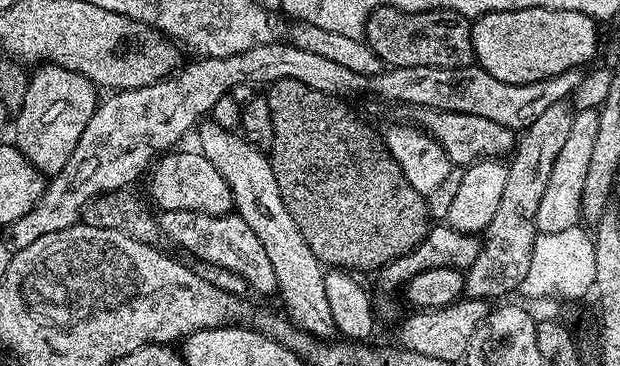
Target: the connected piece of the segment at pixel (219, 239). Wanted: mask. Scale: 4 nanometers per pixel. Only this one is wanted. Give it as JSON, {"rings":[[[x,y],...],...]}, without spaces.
{"rings":[[[163,211],[158,214],[158,223],[166,240],[180,245],[187,253],[196,257],[196,262],[215,264],[217,267],[236,272],[241,279],[247,281],[252,290],[259,293],[274,294],[279,288],[277,275],[273,273],[273,263],[269,261],[269,255],[265,255],[265,247],[261,247],[261,239],[249,231],[249,223],[241,219],[234,212],[223,214],[222,217],[214,217],[208,213],[197,211]]]}

